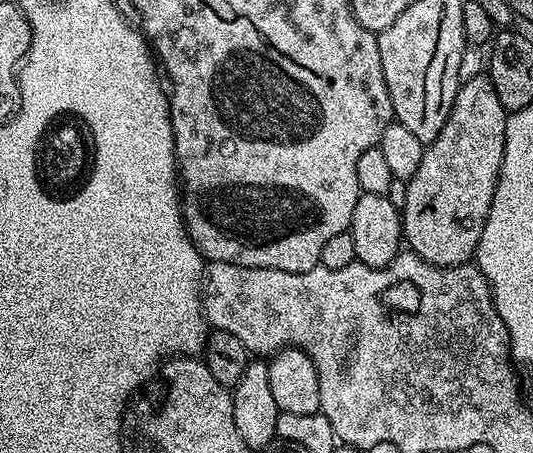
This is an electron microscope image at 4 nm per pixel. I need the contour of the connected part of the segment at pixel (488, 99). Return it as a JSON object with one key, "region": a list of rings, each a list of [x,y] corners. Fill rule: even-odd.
{"region":[[[489,75],[474,76],[470,81],[459,83],[458,93],[452,102],[452,110],[448,114],[448,118],[444,122],[444,126],[440,130],[440,134],[436,134],[436,138],[431,144],[426,145],[426,153],[424,158],[420,158],[420,166],[416,166],[416,174],[413,178],[405,181],[406,197],[400,200],[400,211],[402,214],[402,238],[405,247],[409,251],[414,252],[420,258],[424,258],[424,262],[435,264],[438,268],[451,268],[457,264],[469,264],[475,259],[478,243],[480,242],[480,234],[484,234],[484,222],[488,218],[488,210],[492,206],[492,198],[496,190],[496,182],[500,174],[500,166],[504,158],[504,138],[506,137],[506,117],[507,113],[504,106],[500,106],[500,98],[496,95],[496,86],[492,86]]]}

